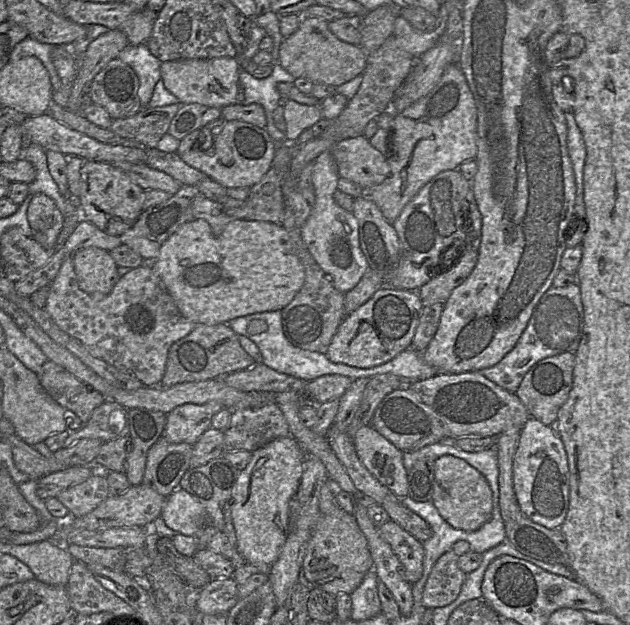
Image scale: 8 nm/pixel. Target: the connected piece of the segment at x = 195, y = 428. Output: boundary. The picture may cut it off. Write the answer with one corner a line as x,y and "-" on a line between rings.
218,402
184,404
167,414
162,437
170,443
194,445
211,426
212,417
223,406

